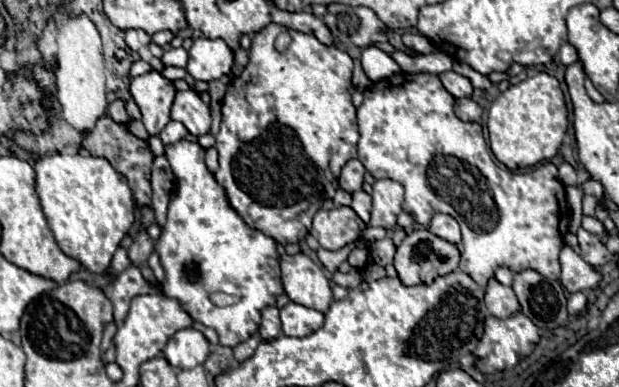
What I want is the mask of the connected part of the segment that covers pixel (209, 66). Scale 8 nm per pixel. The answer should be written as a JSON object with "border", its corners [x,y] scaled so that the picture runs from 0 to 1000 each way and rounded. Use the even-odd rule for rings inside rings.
{"border":[[[318,96],[305,127],[302,189],[321,209],[344,209],[373,189],[376,132],[360,101]]]}

